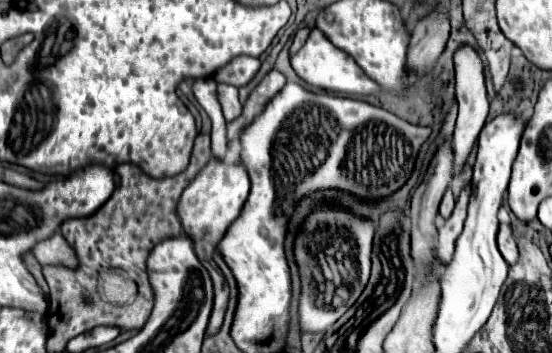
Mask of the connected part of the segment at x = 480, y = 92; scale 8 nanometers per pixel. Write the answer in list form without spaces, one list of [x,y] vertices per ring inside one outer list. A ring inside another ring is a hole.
[[[460,44],[454,54],[454,72],[456,72],[456,98],[460,104],[456,130],[452,136],[454,146],[454,174],[456,170],[466,162],[484,122],[488,116],[488,96],[486,96],[486,78],[484,78],[484,62],[480,58],[480,52],[476,52],[470,44]]]

